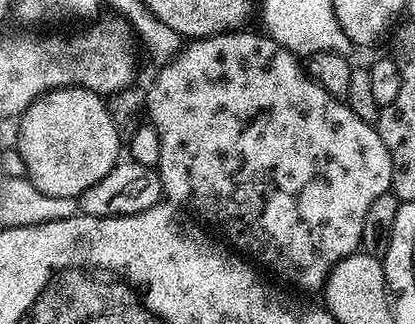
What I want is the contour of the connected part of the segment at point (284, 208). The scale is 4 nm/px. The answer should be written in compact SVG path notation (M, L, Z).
M234 32L231 36L219 34L209 38L198 38L178 57L169 61L170 65L158 76L154 89L148 92L148 120L157 129L162 142L162 157L158 163L165 195L191 196L194 204L202 212L207 212L230 236L238 239L242 248L251 252L251 257L259 256L270 264L275 264L282 272L295 276L310 288L321 289L328 275L327 269L339 260L353 256L363 247L362 231L367 216L371 215L374 203L385 192L394 187L394 167L388 146L384 146L382 135L375 125L364 122L352 114L352 110L339 97L328 94L315 80L310 79L307 69L300 65L299 57L293 52L276 50L273 40L265 35L253 36L250 32Z

